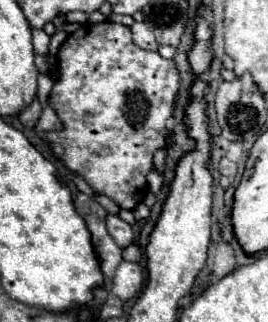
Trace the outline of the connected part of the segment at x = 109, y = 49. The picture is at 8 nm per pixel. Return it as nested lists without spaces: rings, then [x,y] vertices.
[[[110,20],[100,24],[82,24],[58,50],[58,78],[48,104],[62,120],[62,130],[46,132],[46,140],[54,156],[70,172],[82,176],[94,192],[108,196],[124,210],[134,210],[146,196],[146,176],[154,170],[154,152],[168,148],[164,130],[166,120],[174,114],[178,88],[180,72],[174,60],[166,60],[158,52],[138,48],[132,42],[130,26]]]

